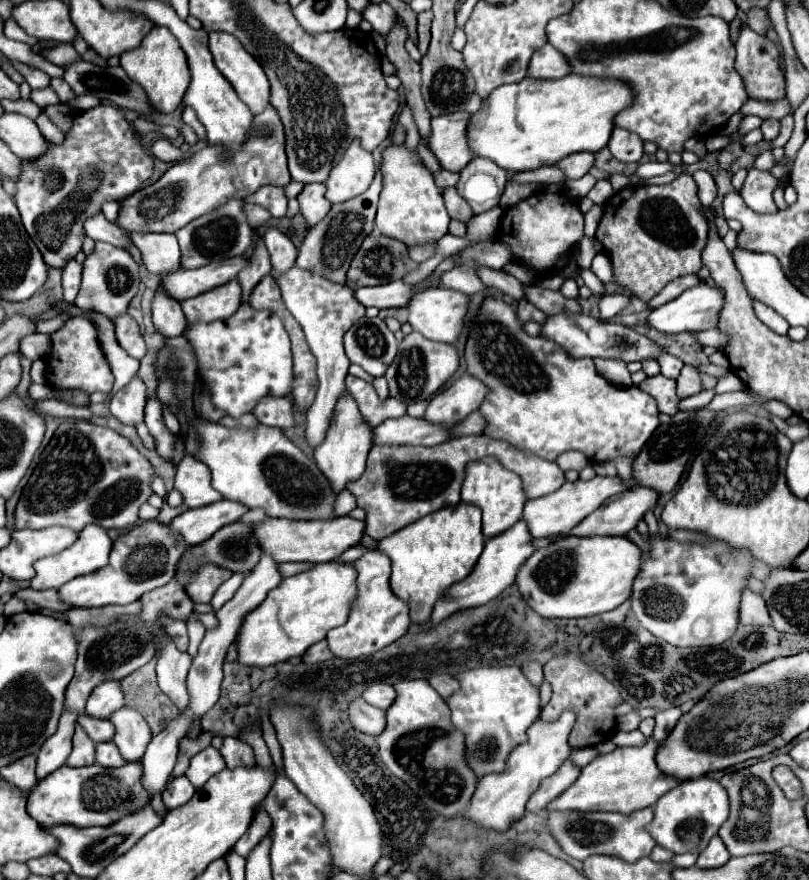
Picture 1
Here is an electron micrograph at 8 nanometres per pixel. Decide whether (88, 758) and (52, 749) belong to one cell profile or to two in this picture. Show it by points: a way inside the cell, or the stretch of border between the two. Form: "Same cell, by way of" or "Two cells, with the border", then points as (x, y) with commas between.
Two cells, with the border (66, 764), (66, 761), (68, 760), (68, 757), (70, 756), (70, 753), (73, 749), (72, 739), (75, 733), (76, 725), (78, 724)

